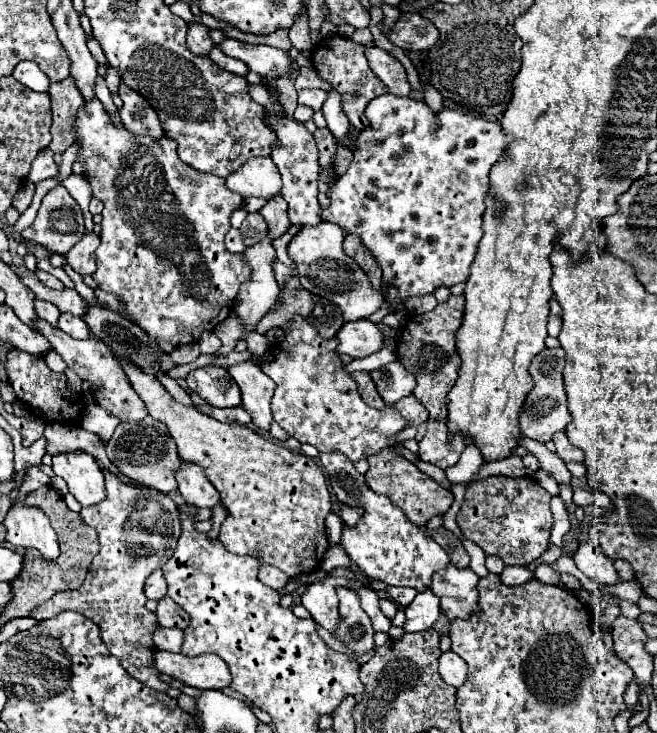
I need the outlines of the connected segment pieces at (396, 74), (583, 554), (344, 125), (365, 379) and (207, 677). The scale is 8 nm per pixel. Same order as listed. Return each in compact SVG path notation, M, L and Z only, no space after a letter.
M377 46L365 48L365 56L367 56L373 72L383 80L383 84L389 88L391 94L409 96L411 86L407 82L405 68L401 66L399 60L395 60L393 56L389 56L385 50L381 50Z
M587 540L587 542L581 542L575 556L573 556L577 568L587 574L589 578L597 580L599 584L609 584L609 586L615 586L621 582L615 566L613 566L613 560L607 558L599 546L597 540Z
M329 92L329 98L323 104L323 116L325 116L327 128L331 130L335 140L343 144L349 136L349 120L341 110L341 100L339 100L337 92Z
M353 372L351 376L353 376L353 380L355 380L357 386L359 386L359 394L361 394L363 402L365 402L367 406L371 406L371 408L383 410L383 408L385 408L385 402L379 398L379 392L377 392L373 380L369 378L369 374L367 374L367 372Z
M167 650L155 652L155 666L161 674L169 674L187 686L199 690L223 690L229 686L231 672L227 664L217 658L215 654L201 654L201 656L185 656L173 654Z

